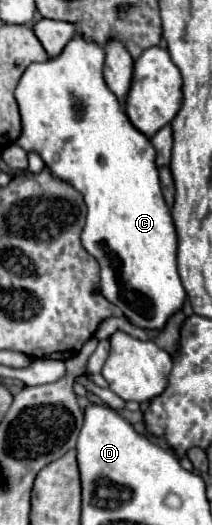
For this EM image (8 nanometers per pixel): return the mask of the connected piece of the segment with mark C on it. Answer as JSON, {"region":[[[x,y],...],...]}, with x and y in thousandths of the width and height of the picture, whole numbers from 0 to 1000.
{"region":[[[349,70],[283,109],[226,112],[217,120],[151,120],[75,166],[104,223],[104,257],[75,272],[123,288],[179,291],[255,337],[387,368],[415,406],[377,459],[472,509],[472,535],[443,558],[547,581],[632,623],[764,630],[792,608],[840,596],[877,573],[877,554],[858,550],[830,512],[830,440],[745,345],[736,284],[708,265],[613,234],[547,181],[500,166],[481,128],[491,93],[387,70]]]}

